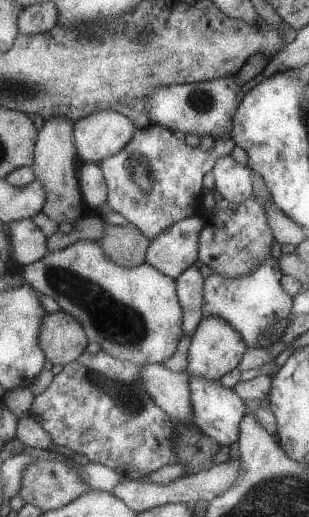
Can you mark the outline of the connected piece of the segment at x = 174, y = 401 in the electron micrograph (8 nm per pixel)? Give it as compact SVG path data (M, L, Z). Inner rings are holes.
M147 364L141 370L141 380L149 396L172 420L197 428L193 422L188 371L174 372L164 364Z

